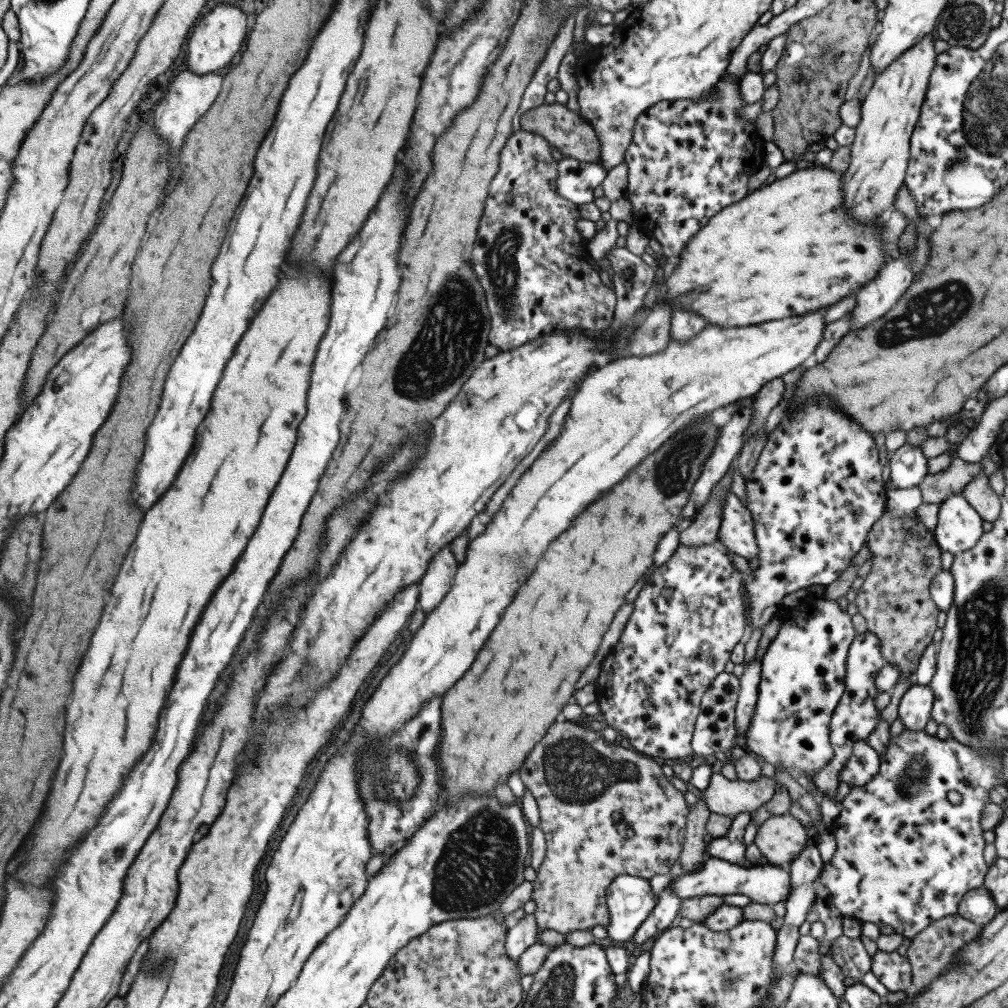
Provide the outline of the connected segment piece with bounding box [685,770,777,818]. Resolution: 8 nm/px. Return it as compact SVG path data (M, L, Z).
M713 770L705 790L697 790L685 782L686 790L705 801L710 813L733 818L739 812L752 813L765 804L774 793L777 780L761 776L755 780L729 780Z

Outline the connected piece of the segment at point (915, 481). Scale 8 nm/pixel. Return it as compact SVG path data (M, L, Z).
M903 444L897 450L890 452L889 481L895 488L917 487L927 474L927 459L919 446Z

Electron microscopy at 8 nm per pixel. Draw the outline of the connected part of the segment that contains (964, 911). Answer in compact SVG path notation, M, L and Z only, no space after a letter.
M981 886L965 892L957 906L956 915L970 920L973 924L984 925L995 917L997 912L991 893Z

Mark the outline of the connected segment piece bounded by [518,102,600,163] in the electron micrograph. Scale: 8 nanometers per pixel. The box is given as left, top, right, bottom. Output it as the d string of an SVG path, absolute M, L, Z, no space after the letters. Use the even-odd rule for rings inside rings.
M543 103L524 111L518 120L521 129L540 134L550 146L557 148L563 157L571 157L578 161L591 163L599 161L600 146L595 131L579 114L569 111L565 107L565 103Z

